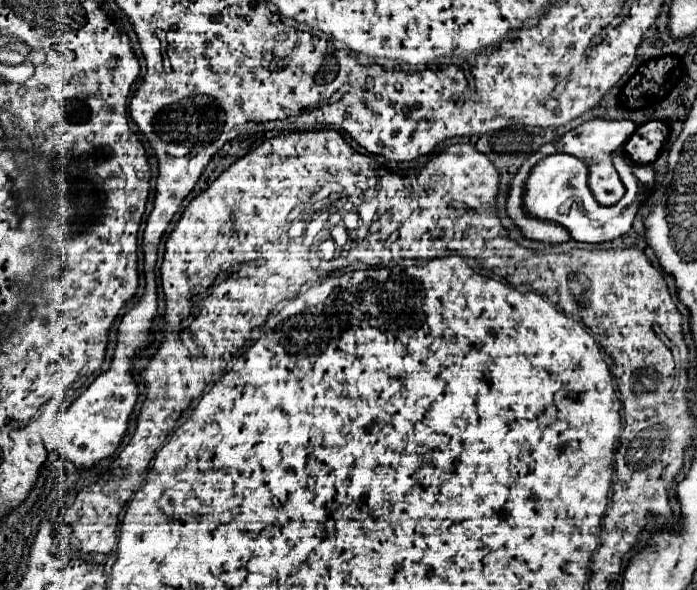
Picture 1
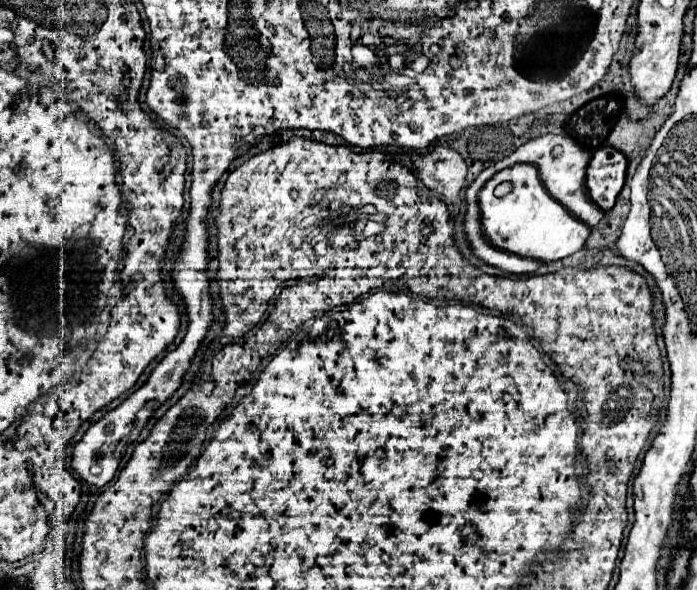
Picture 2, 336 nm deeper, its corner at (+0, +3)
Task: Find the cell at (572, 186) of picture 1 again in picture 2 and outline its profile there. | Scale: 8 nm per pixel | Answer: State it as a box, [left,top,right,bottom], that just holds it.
[478,164,590,264]

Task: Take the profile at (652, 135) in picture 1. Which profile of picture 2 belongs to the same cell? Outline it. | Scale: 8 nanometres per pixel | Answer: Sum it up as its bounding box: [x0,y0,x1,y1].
[586,146,626,210]

